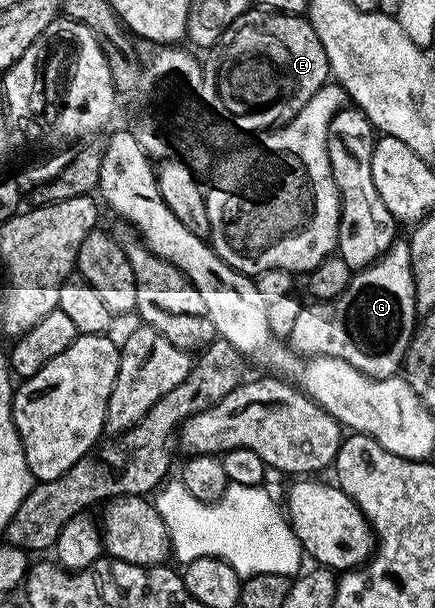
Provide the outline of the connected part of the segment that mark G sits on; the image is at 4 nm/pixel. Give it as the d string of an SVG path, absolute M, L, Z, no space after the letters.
M400 238L375 264L371 264L369 268L359 269L338 298L305 303L298 318L295 319L293 332L286 340L292 351L299 352L303 357L342 358L342 362L350 362L354 370L360 370L372 380L381 380L395 376L403 369L406 350L416 332L417 323L414 276L410 274L410 250L407 239Z

